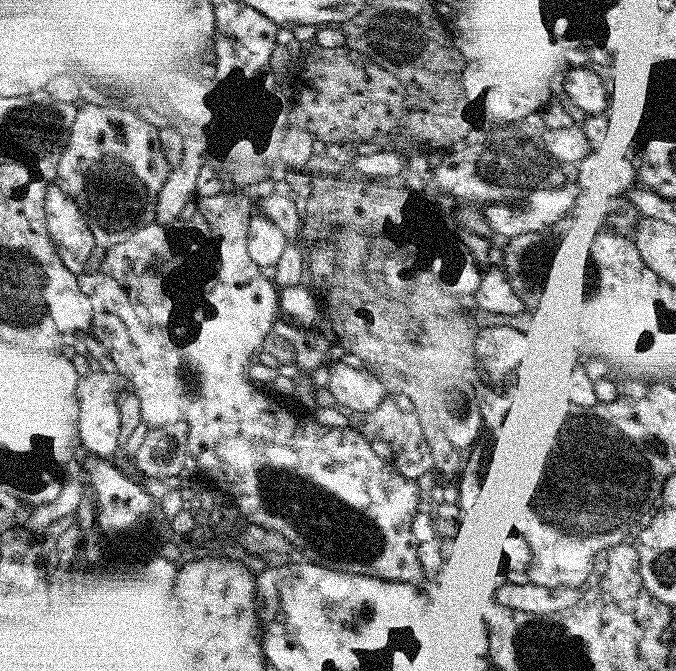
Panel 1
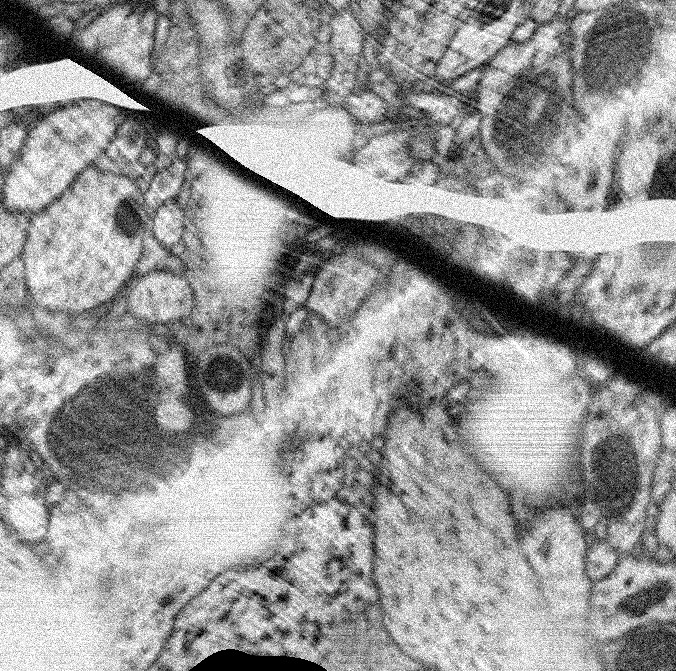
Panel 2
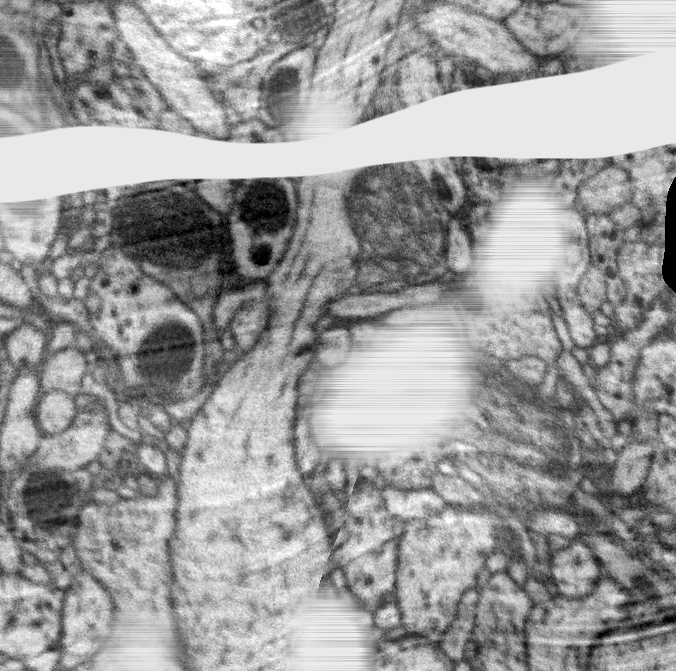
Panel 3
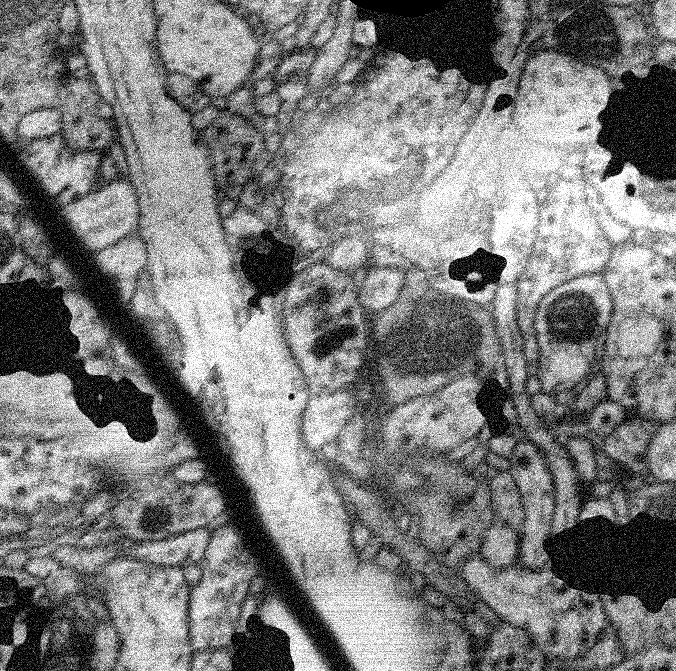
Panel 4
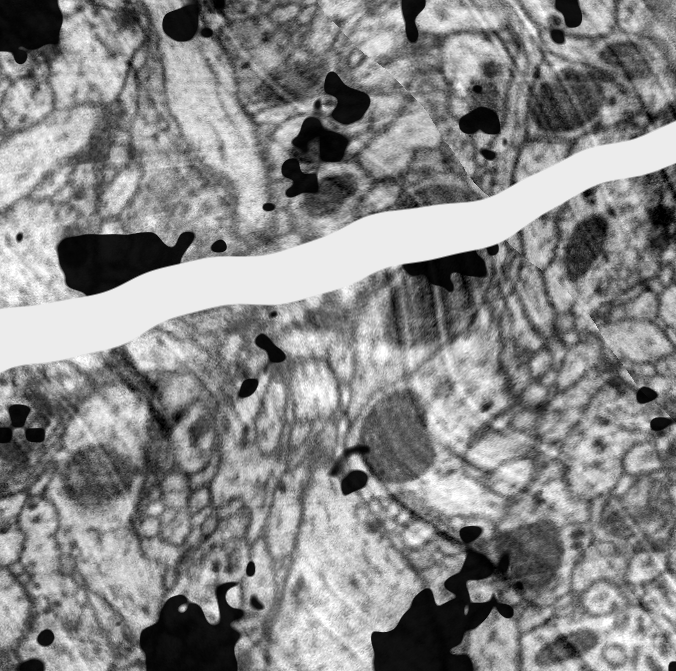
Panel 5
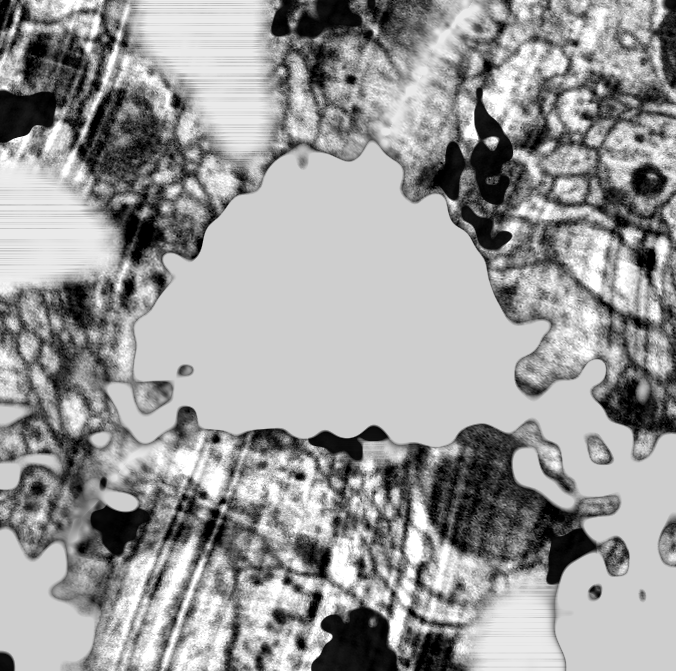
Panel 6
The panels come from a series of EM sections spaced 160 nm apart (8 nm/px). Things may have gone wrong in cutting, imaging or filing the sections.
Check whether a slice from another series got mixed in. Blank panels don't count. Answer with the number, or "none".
none

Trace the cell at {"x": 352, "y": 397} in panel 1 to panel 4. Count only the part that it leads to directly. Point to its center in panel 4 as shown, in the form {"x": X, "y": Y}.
{"x": 328, "y": 413}

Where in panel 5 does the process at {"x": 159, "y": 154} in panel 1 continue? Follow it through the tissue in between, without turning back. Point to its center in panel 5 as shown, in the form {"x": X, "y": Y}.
{"x": 478, "y": 65}

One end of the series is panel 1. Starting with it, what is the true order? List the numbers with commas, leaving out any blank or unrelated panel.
1, 6, 2, 5, 3, 4

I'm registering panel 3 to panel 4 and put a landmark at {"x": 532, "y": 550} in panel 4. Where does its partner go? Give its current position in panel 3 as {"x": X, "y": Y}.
{"x": 18, "y": 427}

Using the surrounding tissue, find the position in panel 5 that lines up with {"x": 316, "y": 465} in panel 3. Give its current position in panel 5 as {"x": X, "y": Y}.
{"x": 267, "y": 556}

